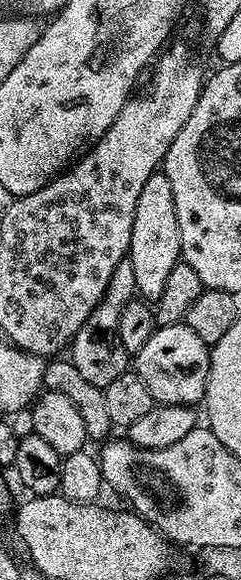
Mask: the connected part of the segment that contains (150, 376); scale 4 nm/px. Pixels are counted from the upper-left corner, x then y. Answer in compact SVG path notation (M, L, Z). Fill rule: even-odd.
M183 322L162 328L158 327L151 334L151 338L147 338L147 346L143 346L143 350L135 353L135 371L139 374L139 378L143 378L143 382L147 382L147 390L151 390L157 404L197 406L205 398L210 351L210 345L205 344L203 338L199 338L199 334L195 334L195 330L191 330Z

